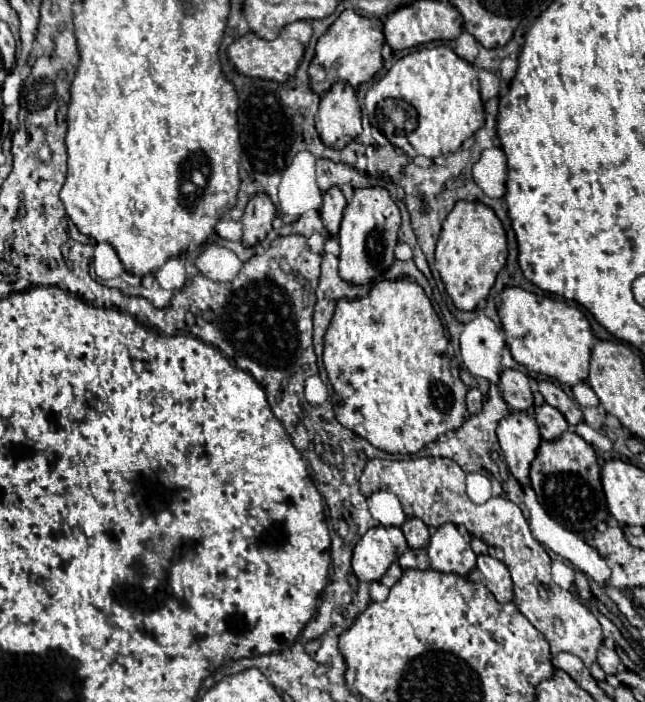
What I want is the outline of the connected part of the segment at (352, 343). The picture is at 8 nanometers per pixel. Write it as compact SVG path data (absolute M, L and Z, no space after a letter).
M381 280L359 300L339 300L325 332L323 364L333 386L333 410L339 424L379 450L415 454L427 442L437 440L449 430L457 430L465 420L465 396L469 388L459 378L457 360L449 354L449 338L443 324L425 290L415 280Z

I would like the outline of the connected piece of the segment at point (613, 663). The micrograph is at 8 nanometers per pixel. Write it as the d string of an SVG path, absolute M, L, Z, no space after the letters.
M605 644L599 648L599 654L597 654L597 662L601 664L603 672L605 674L617 674L617 666L619 666L619 656L615 650L607 648Z

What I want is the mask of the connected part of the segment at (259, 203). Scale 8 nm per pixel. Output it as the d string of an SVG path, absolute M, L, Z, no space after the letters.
M257 192L243 214L243 244L247 246L257 246L267 232L271 230L271 222L277 214L275 204L271 202L271 198L265 192Z

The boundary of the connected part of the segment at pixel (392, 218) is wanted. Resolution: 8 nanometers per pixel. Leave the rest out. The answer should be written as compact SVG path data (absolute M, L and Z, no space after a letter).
M383 186L355 188L351 202L347 202L345 206L339 230L339 242L341 242L339 276L353 284L367 284L369 280L377 278L383 270L387 270L395 260L393 248L397 244L399 224L401 224L401 212L387 188Z

